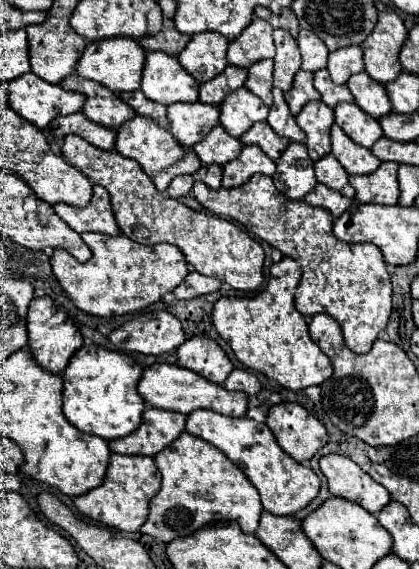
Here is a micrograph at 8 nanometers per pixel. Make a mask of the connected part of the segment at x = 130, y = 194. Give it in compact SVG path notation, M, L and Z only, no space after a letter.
M66 135L62 145L62 157L80 169L92 183L102 185L110 193L112 211L118 227L130 239L140 245L156 245L156 243L172 243L176 245L186 261L202 275L216 277L226 281L234 289L254 291L262 285L262 265L264 251L258 241L254 241L246 231L242 231L236 223L212 215L198 213L180 203L178 199L160 193L152 179L142 171L138 161L120 155L118 151L102 151L92 147L88 141L76 135Z

